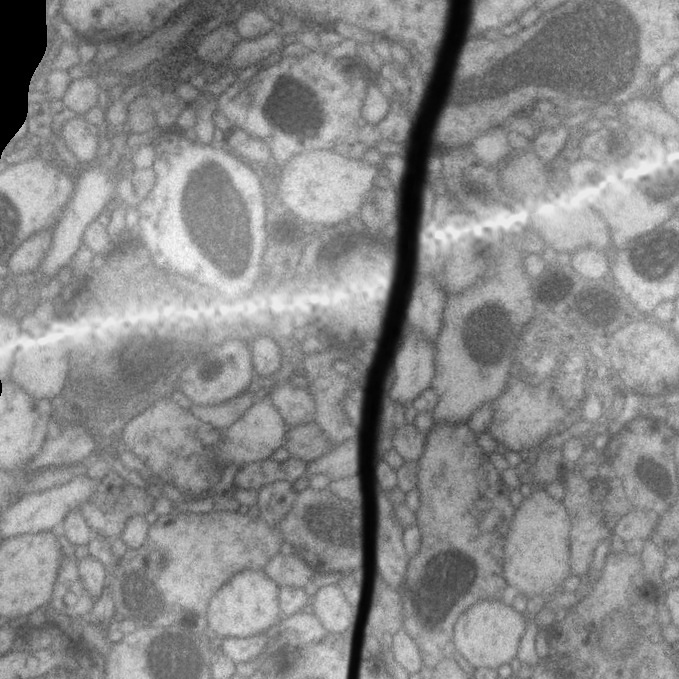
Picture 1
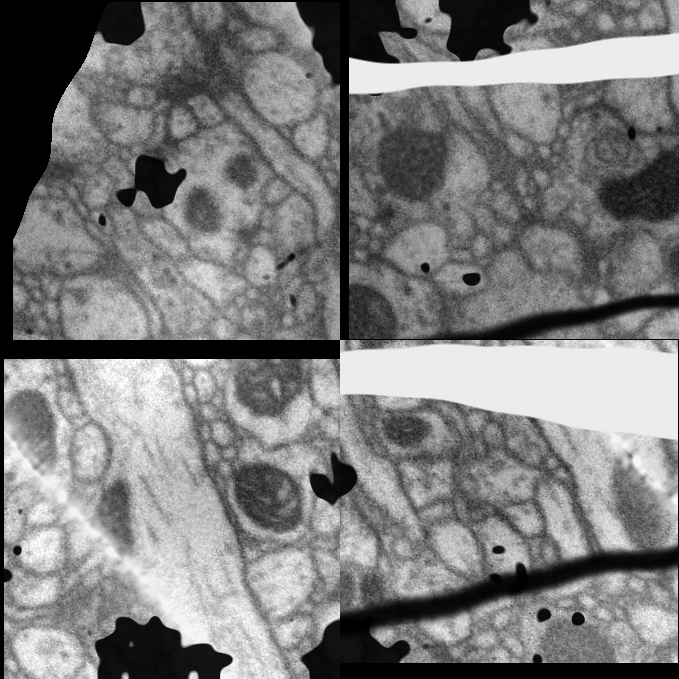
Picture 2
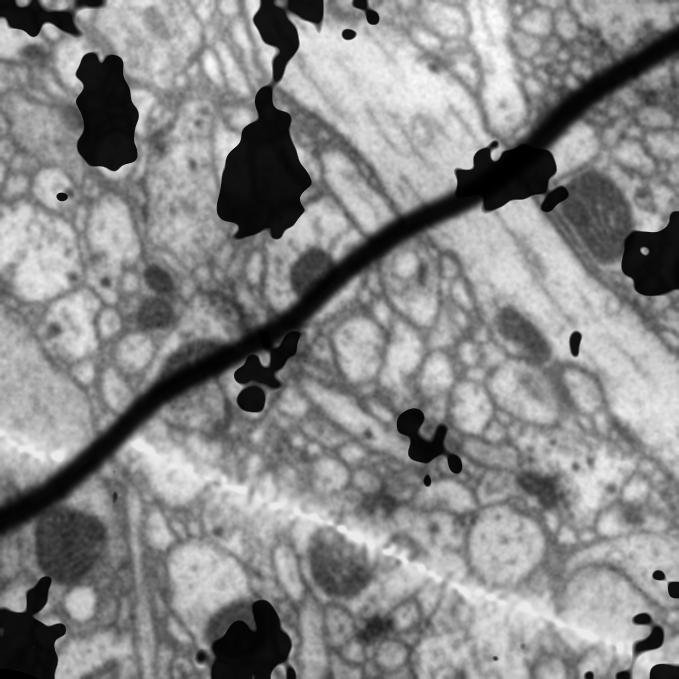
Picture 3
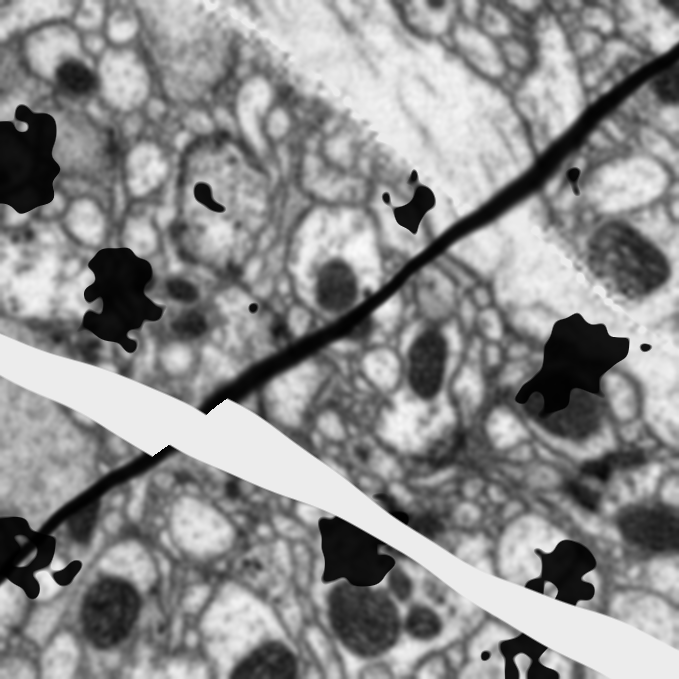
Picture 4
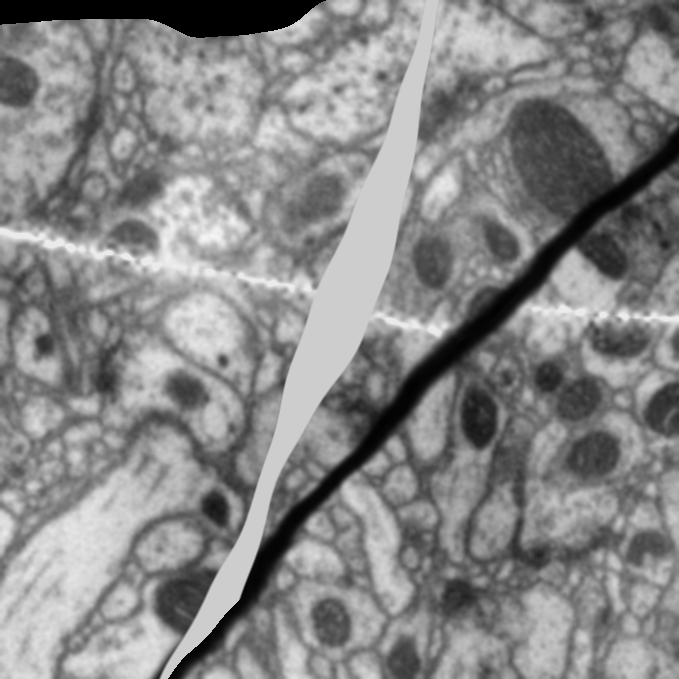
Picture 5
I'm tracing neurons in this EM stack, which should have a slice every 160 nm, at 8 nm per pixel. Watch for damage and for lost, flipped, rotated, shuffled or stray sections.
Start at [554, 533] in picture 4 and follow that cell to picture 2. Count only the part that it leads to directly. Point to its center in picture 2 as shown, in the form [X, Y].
[279, 90]

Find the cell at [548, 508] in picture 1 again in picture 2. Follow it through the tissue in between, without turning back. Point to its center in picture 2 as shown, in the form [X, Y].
[528, 99]

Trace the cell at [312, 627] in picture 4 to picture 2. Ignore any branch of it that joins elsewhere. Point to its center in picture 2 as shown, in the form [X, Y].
[222, 284]

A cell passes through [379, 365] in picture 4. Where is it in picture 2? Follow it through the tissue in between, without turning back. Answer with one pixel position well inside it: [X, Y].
[51, 655]

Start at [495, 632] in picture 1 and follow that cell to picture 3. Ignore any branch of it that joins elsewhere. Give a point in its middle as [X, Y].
[210, 594]

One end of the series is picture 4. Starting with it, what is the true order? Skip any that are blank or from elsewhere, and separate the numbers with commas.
4, 3, 2, 5, 1

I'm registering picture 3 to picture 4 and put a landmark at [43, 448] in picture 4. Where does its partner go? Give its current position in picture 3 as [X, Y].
[48, 394]

